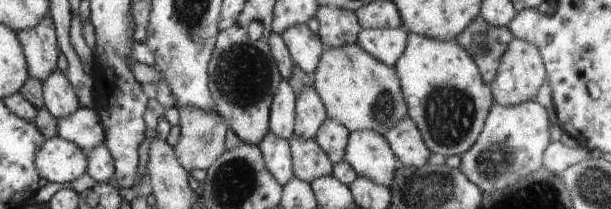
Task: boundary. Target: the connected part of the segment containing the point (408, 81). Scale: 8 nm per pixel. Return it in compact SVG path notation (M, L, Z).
M407 33L407 36L408 40L404 52L395 64L396 76L400 81L408 116L416 124L426 148L431 152L429 162L443 165L446 157L461 155L470 150L470 147L480 136L485 118L495 102L491 85L484 84L474 60L470 58L470 54L458 44L456 39L442 42L414 33Z

